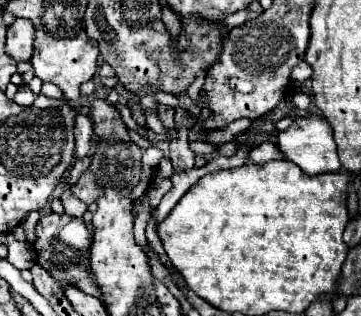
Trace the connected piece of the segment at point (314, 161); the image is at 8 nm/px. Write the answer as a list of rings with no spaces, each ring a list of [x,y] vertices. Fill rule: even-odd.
[[[314,115],[296,117],[294,123],[286,131],[280,131],[276,135],[276,145],[288,161],[296,163],[308,175],[336,173],[342,167],[340,159],[338,159],[338,149],[336,149],[336,143],[334,143],[332,127],[324,117],[314,117]]]

